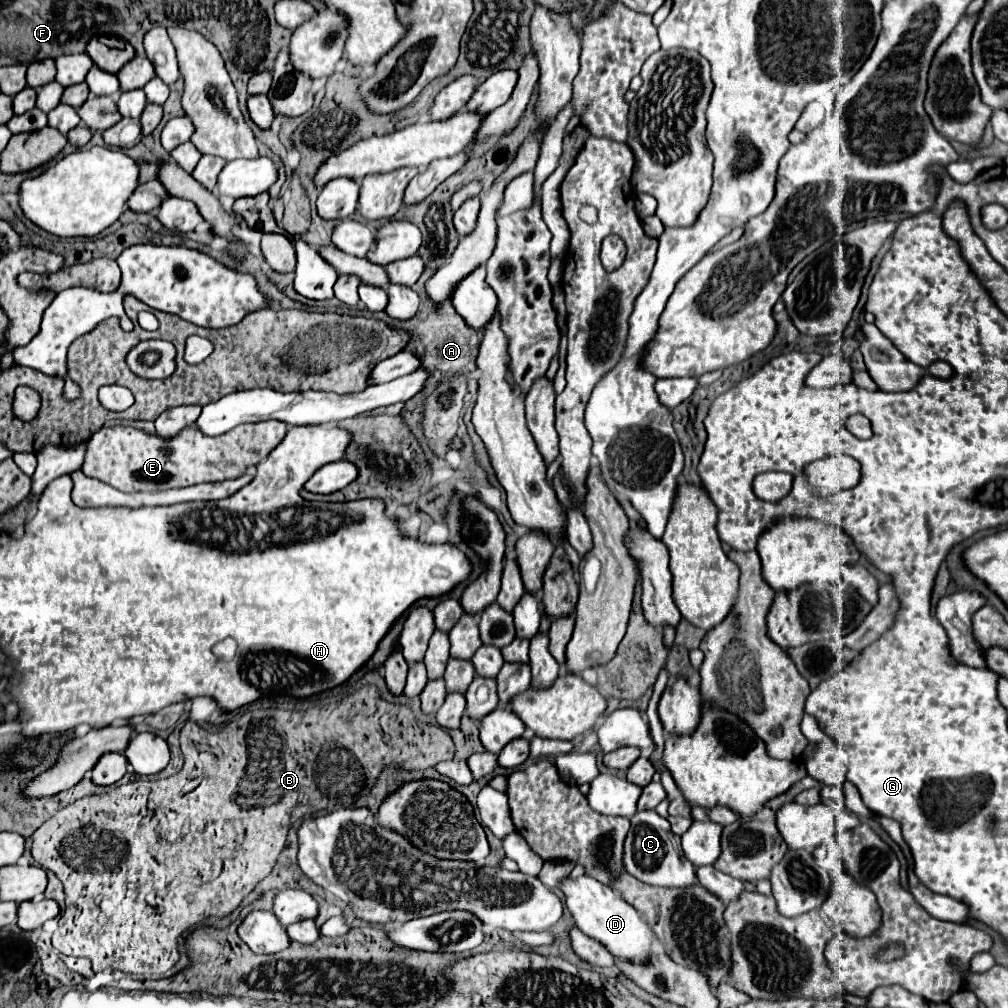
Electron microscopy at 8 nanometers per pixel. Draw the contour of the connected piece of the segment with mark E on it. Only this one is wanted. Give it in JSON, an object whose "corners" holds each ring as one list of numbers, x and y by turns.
{"corners":[[266,420,258,424,242,424,222,436,202,436,194,424,178,432,178,436,162,438,146,434,140,428,110,426,100,428,88,440,88,452,82,472,98,478,120,492,158,492,184,488,200,482,222,482,246,474,258,466,286,436,288,424]]}

